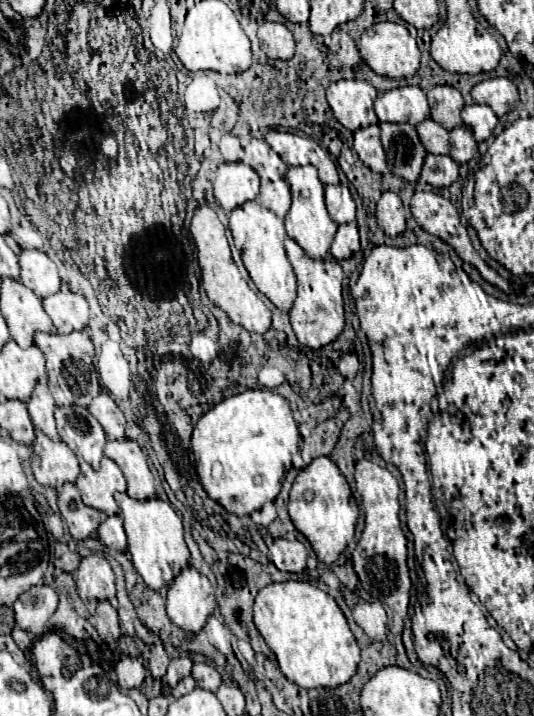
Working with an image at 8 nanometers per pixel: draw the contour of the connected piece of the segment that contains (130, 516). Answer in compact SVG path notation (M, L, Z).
M116 493L116 503L120 507L120 517L124 521L124 529L128 535L128 553L142 575L146 585L154 591L166 587L186 565L190 559L190 551L184 543L182 519L170 507L170 503L152 497L152 499L132 499L128 493Z

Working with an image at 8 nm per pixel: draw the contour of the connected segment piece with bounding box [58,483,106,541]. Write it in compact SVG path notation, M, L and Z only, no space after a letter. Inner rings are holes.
M66 483L58 489L58 507L62 519L68 525L70 535L76 541L92 537L98 525L106 519L106 513L100 513L98 509L92 509L82 503L80 491L76 489L74 483Z

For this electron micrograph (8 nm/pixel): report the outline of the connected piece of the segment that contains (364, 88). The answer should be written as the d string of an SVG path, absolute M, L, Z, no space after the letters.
M340 79L326 89L326 97L334 117L350 131L378 123L374 99L378 91L368 81Z

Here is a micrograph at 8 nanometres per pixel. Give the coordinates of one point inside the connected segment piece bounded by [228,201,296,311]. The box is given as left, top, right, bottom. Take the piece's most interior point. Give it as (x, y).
(258, 233)

